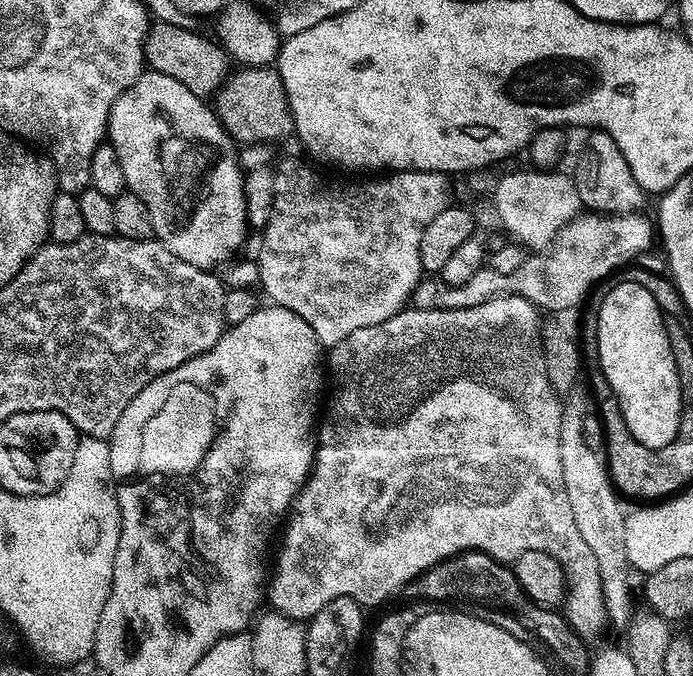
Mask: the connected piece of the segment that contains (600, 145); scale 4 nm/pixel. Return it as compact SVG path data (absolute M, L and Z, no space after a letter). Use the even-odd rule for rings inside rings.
M599 130L589 131L587 136L588 141L576 160L576 172L574 171L583 207L601 214L619 214L643 209L646 193L638 186L634 174L630 174L630 166L626 166L626 158L622 158L622 150L618 150L614 138Z

